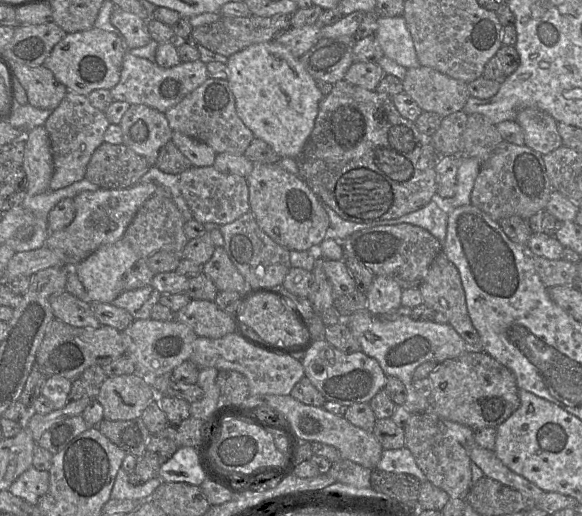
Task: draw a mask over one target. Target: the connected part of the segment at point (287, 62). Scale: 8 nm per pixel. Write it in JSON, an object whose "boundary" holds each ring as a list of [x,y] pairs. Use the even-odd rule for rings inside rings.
{"boundary":[[[276,41],[253,44],[228,57],[226,66],[240,119],[281,157],[295,159],[314,128],[324,97],[316,80],[290,50]]]}

